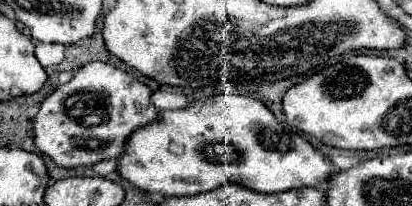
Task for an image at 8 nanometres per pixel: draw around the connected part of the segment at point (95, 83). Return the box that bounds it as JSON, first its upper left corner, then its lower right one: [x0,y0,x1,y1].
[33,61,159,169]

